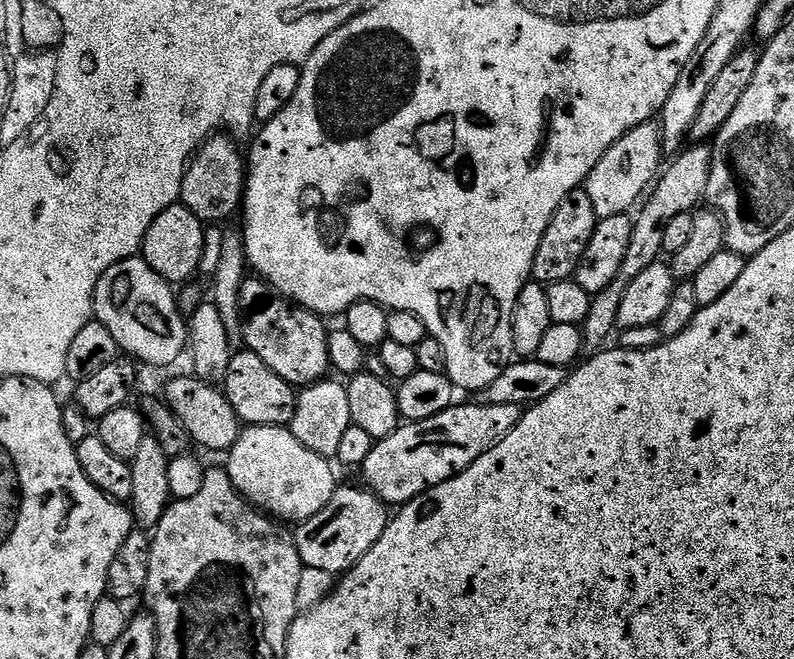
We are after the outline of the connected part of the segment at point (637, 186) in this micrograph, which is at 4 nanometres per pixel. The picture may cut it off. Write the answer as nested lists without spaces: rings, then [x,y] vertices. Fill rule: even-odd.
[[[651,123],[638,126],[630,130],[630,134],[618,138],[618,142],[614,142],[614,146],[602,154],[602,162],[590,170],[588,179],[582,185],[590,194],[590,202],[594,202],[597,217],[605,220],[631,213],[657,179],[662,168],[660,160],[662,161],[662,152],[654,146],[654,128]]]

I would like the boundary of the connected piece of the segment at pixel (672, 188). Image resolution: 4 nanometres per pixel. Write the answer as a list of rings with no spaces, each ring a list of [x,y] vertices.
[[[696,142],[685,147],[669,164],[672,165],[669,168],[667,165],[659,173],[658,179],[651,185],[646,199],[635,213],[630,246],[626,250],[625,260],[622,261],[622,270],[618,270],[618,278],[614,278],[614,282],[610,282],[606,290],[592,298],[592,309],[582,325],[584,347],[589,353],[601,351],[609,343],[608,335],[617,331],[618,306],[622,306],[622,294],[626,294],[626,286],[630,286],[630,282],[638,278],[638,274],[642,274],[646,266],[654,266],[665,255],[666,226],[670,226],[670,221],[677,214],[686,214],[701,207],[706,197],[706,186],[710,182],[712,169],[712,150],[707,143]]]

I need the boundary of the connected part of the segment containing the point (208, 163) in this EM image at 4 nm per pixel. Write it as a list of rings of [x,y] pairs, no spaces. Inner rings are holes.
[[[213,134],[188,162],[182,178],[179,203],[184,204],[205,225],[216,226],[241,211],[246,183],[246,156],[228,134]]]

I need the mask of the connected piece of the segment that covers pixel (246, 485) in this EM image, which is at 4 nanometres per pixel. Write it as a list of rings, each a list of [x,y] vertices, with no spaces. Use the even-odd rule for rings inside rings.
[[[245,427],[226,460],[228,476],[245,500],[273,517],[292,520],[294,524],[318,514],[338,487],[331,461],[306,450],[287,427]]]

